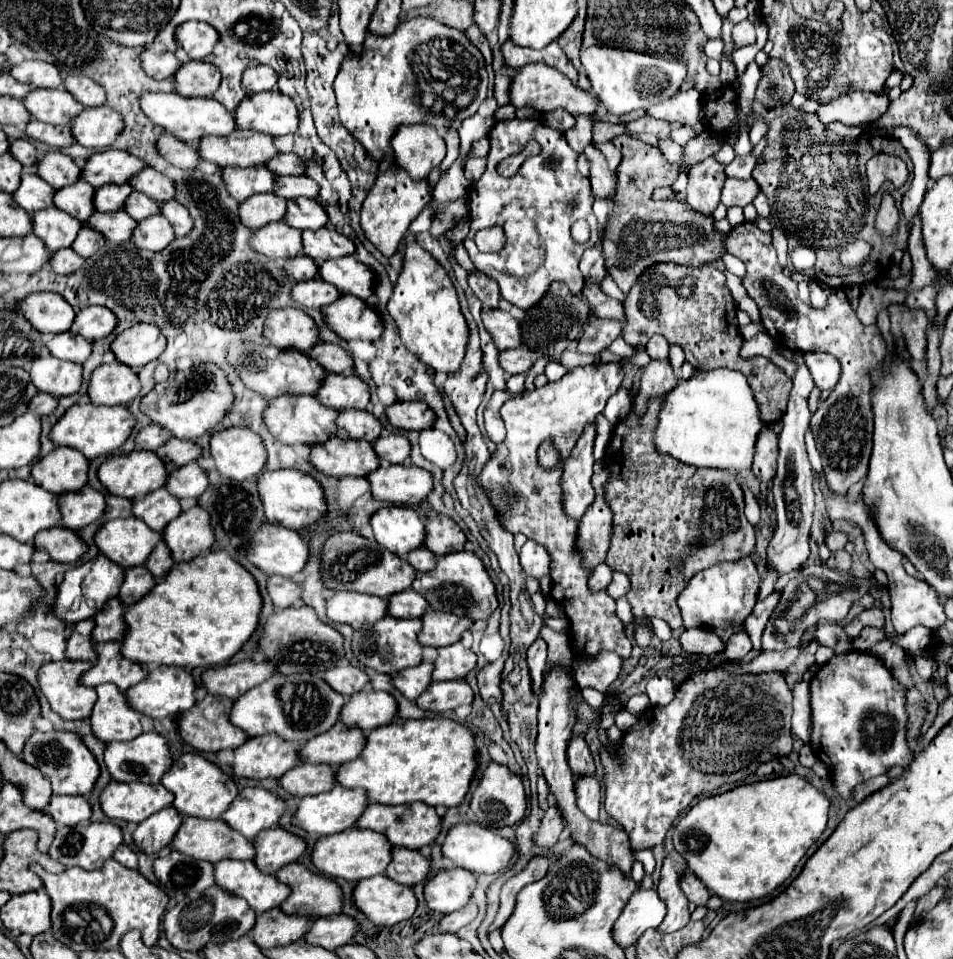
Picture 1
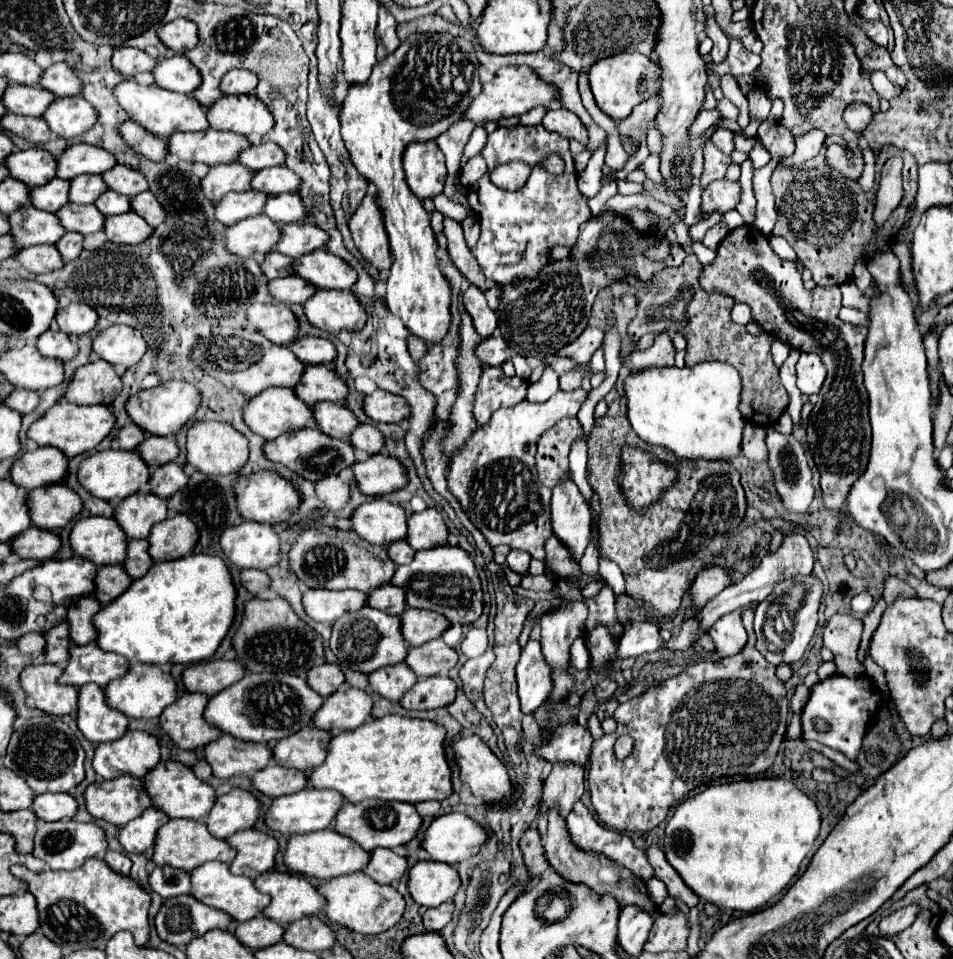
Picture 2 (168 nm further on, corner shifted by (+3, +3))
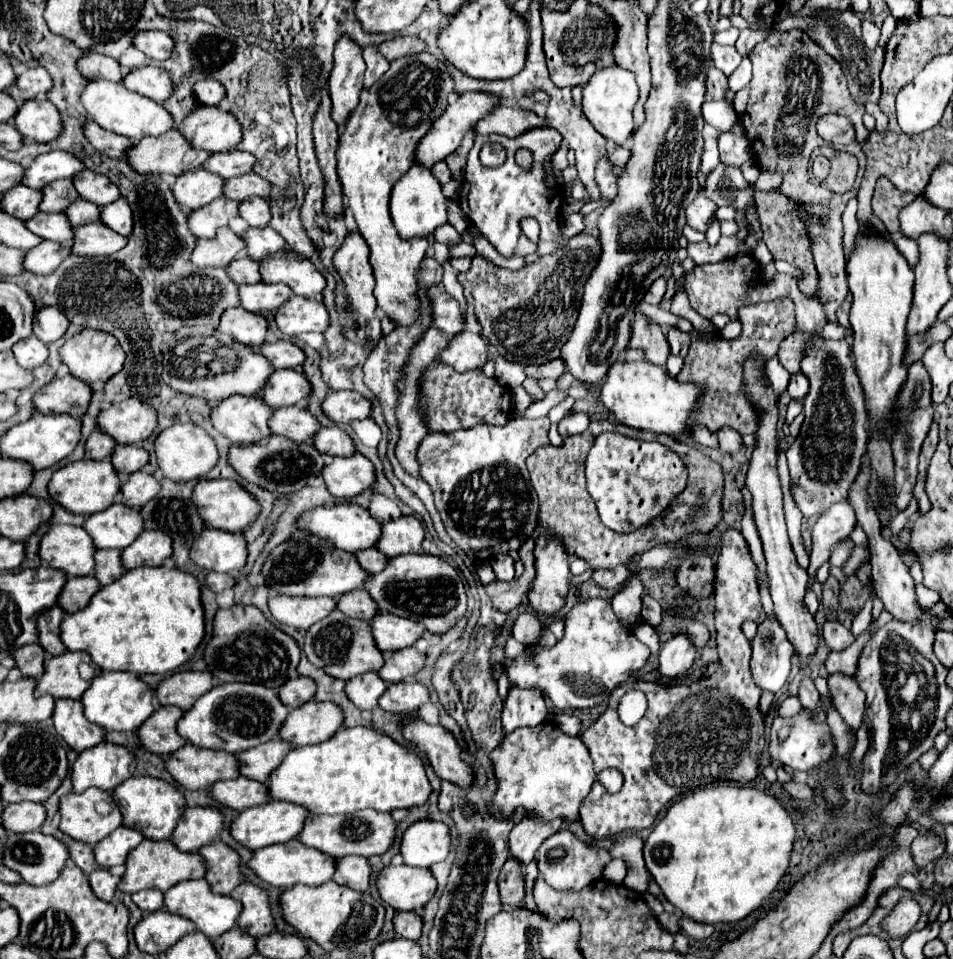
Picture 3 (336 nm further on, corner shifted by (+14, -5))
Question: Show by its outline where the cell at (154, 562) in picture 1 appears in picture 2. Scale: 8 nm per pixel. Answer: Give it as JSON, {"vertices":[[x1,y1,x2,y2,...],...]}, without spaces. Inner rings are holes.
{"vertices":[[129,540,127,558,123,566,133,578,143,578,147,574,147,570,153,566,151,554,147,552,147,540]]}

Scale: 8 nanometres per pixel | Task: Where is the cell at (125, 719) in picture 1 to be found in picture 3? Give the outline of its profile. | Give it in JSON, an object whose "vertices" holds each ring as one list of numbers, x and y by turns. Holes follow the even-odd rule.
{"vertices":[[56,700,52,720,58,736,62,736,66,744,76,752,104,742,104,730,84,718,80,700]]}

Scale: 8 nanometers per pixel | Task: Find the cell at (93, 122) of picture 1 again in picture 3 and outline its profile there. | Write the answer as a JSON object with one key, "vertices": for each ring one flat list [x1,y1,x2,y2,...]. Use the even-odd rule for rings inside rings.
{"vertices":[[44,96,24,102,14,116,14,126,24,138,34,142,52,142,62,132,60,114]]}

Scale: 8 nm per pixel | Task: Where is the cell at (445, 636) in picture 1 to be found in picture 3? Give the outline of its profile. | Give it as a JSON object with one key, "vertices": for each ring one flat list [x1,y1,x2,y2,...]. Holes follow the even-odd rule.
{"vertices":[[376,614,370,622,370,628,372,638,376,640,376,646,382,654,412,646,426,630,424,624,410,618,400,618,396,614]]}

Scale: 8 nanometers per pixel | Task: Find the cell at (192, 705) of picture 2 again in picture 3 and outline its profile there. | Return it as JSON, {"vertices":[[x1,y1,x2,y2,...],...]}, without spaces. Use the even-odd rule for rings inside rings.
{"vertices":[[160,706,156,712,136,730,140,744,158,756,168,756,182,748,186,740,176,732,176,722,184,712,176,706]]}

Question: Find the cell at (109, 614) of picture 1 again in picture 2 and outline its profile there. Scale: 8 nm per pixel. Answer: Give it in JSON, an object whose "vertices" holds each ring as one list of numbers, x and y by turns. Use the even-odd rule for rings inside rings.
{"vertices":[[85,596,75,600,69,606,67,622,71,628,71,640,77,644,87,644,97,638,97,630,93,626,93,616,101,610,101,604,95,600,95,596]]}

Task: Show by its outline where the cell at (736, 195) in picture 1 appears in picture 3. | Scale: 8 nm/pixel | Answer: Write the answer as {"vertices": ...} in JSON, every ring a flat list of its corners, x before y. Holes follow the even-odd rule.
{"vertices":[[698,196,688,208,686,208,686,220,688,226,698,230,698,232,706,232,712,218,716,212,716,204,712,204,712,200,708,200,706,196]]}

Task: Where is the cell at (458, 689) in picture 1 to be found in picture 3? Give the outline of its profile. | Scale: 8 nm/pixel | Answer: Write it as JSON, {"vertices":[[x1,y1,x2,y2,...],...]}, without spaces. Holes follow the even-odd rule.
{"vertices":[[402,680,400,684,388,686,388,690,380,696,378,704,382,710,392,714,414,714,420,704,428,702,428,688,416,680]]}

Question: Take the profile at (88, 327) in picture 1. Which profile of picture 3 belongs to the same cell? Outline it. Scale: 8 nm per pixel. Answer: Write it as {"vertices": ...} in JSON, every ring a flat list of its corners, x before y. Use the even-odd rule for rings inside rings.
{"vertices":[[42,306,42,308,36,310,34,336,38,340,42,340,44,344,50,344,50,342,62,338,66,328,68,328,68,318,60,308]]}

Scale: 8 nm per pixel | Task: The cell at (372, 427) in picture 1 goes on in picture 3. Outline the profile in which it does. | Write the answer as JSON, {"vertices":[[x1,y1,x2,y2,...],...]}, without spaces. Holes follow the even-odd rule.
{"vertices":[[288,406,272,412,272,420,268,420,272,434,288,436,294,442,310,442,318,432,318,420,304,406]]}

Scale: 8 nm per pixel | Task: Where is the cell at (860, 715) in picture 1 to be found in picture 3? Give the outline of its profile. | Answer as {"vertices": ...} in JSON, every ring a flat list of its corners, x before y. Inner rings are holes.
{"vertices":[[818,704,818,720,810,720,808,718,808,712,800,712,798,716,792,716,792,718,774,718,772,722,772,728,770,728,770,744,768,744,768,754,772,756,772,760,776,760,778,764,782,766,788,766,792,770,812,770,820,764,828,764,832,760,832,752,834,752,834,744,832,744,832,736,830,736,830,730,828,730,828,724,826,724,826,706,824,704],[782,726,790,726,790,736,784,744,778,744,778,738,776,738,776,732,778,728],[820,740,826,740,826,746,820,746]]}

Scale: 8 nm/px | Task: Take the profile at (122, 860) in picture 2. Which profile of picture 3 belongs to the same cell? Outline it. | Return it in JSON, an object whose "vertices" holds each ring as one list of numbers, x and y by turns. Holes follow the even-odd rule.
{"vertices":[[100,868,100,870,96,870,96,872,90,874,90,888,104,902,112,902,118,882,120,882,120,878,118,876,112,876,104,868]]}

